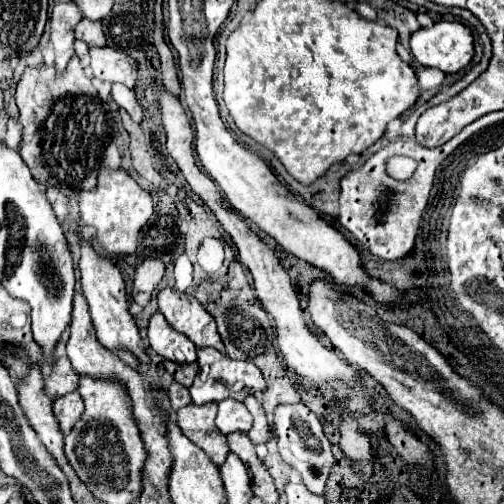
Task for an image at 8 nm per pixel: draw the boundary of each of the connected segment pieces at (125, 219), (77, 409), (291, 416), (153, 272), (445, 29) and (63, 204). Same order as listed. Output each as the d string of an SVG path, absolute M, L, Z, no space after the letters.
M101 168L97 186L79 192L79 210L81 210L81 222L87 226L95 226L97 242L107 254L133 254L137 248L139 230L153 214L153 202L151 202L151 194L145 192L129 176L127 170Z
M69 392L67 396L59 396L53 404L53 412L55 418L59 420L61 432L69 434L73 424L79 420L79 416L83 414L83 398L79 398L79 392Z
M303 402L291 404L291 406L289 404L287 406L277 406L277 410L275 410L275 434L279 436L281 458L303 476L305 486L313 494L323 496L325 494L325 484L327 484L327 478L331 474L335 458L333 458L333 452L331 452L331 442L325 436L319 418Z
M143 260L137 268L135 268L135 278L133 278L133 290L131 290L131 298L139 304L139 306L147 306L151 300L153 290L157 288L157 284L161 282L165 272L165 266L161 260Z
M439 20L431 28L421 28L421 30L417 30L411 36L411 52L413 52L415 60L419 64L423 64L423 66L439 68L445 74L459 72L459 70L463 70L471 62L471 58L475 54L473 32L463 22L445 22L445 20Z
M47 188L47 190L45 190L45 196L47 196L47 200L51 202L55 216L63 222L63 220L69 216L69 200L67 200L59 190L55 190L55 188Z

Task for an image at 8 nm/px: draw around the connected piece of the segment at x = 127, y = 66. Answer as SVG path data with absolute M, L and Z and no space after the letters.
M89 46L89 52L91 52L91 70L95 78L105 82L121 82L127 88L135 86L137 72L127 52L115 50L111 46Z

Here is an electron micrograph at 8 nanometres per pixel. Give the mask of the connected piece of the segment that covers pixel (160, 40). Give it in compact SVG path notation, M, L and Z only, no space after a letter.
M157 26L155 28L155 48L159 50L159 56L161 56L161 74L163 74L163 86L167 88L167 92L171 92L173 96L179 96L181 92L181 84L177 80L177 68L175 68L175 62L173 62L173 54L165 42L165 36L163 36L163 26Z

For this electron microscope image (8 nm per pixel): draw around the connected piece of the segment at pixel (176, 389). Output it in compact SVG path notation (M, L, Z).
M173 382L173 384L169 386L167 394L169 394L169 402L171 402L171 410L173 410L173 412L177 412L179 408L183 408L183 406L187 406L187 404L191 402L189 390L187 390L183 384L179 384L179 382Z

